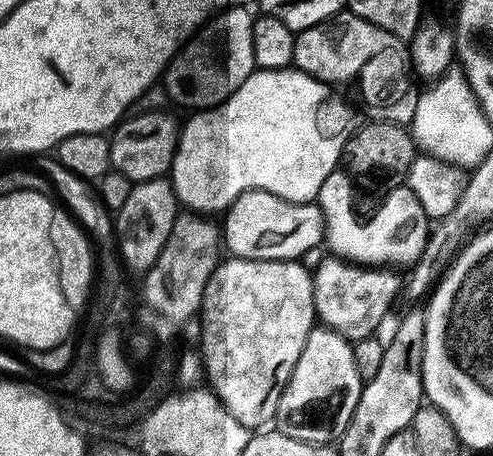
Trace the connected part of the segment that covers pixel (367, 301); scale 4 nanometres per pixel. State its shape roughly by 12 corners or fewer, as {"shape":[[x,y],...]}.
{"shape":[[330,256],[313,271],[314,313],[347,340],[390,310],[397,273]]}

